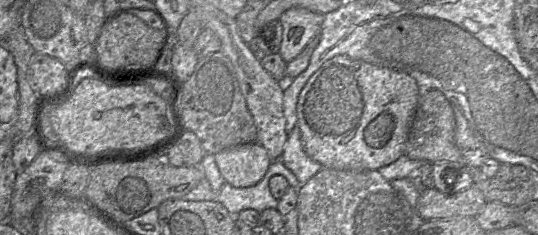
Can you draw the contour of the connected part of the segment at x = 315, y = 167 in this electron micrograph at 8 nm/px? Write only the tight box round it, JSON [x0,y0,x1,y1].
[281,125,323,185]

